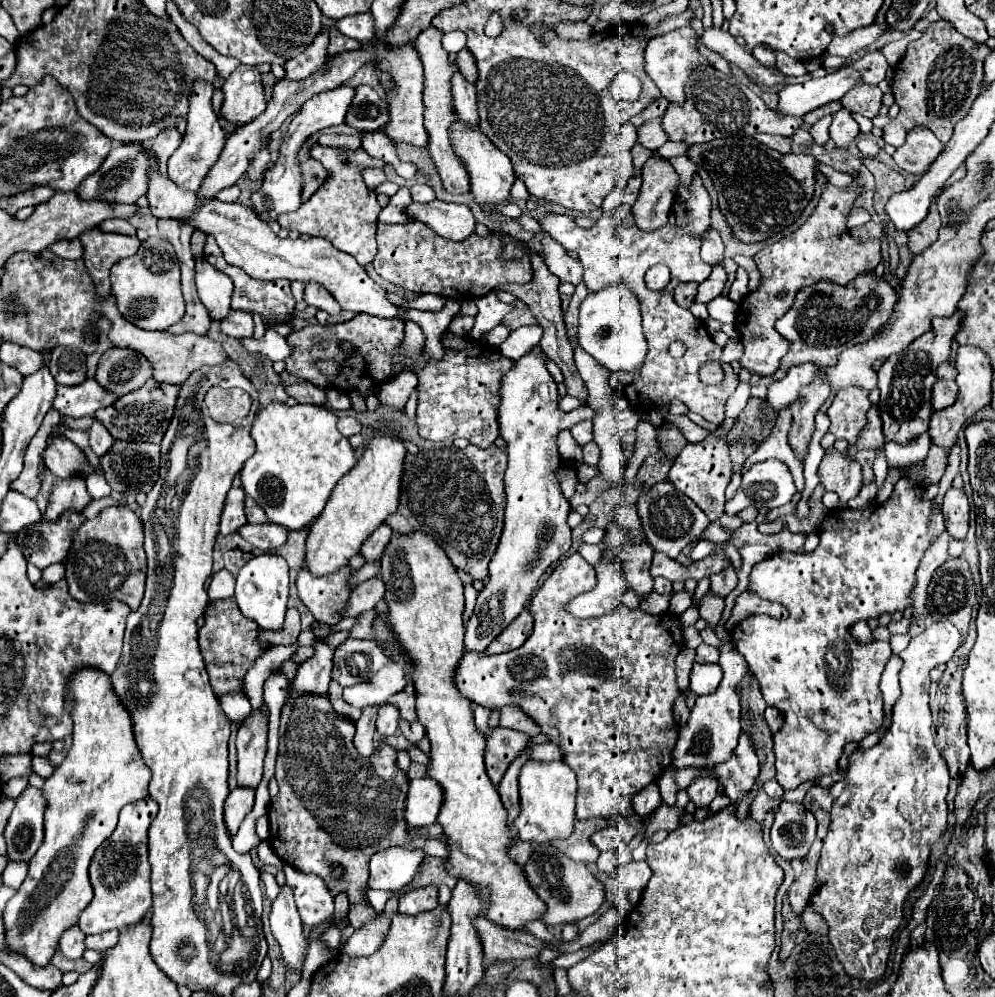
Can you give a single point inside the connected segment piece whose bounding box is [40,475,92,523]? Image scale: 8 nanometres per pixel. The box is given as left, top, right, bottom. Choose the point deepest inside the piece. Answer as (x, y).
(71, 495)

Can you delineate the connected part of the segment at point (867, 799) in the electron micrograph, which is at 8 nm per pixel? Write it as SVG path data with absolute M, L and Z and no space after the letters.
M934 621L920 635L910 639L910 645L900 653L900 657L904 659L904 667L900 671L902 695L892 709L892 727L888 729L884 739L868 751L854 751L850 755L846 789L834 801L830 811L830 831L822 847L822 855L818 861L818 877L812 887L810 901L828 921L828 935L836 949L838 961L854 979L878 981L884 975L892 935L902 923L904 899L910 889L914 889L922 881L930 857L930 845L946 829L946 793L950 775L942 753L934 745L932 715L928 709L928 673L938 663L950 661L954 651L960 647L960 637L960 631L950 621Z

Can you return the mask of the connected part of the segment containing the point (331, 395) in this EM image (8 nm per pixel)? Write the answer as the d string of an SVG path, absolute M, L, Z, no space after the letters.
M328 389L326 397L325 408L330 410L348 410L351 408L350 398L344 391Z

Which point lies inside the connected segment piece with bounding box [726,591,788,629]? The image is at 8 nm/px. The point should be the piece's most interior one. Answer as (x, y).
(747, 603)

